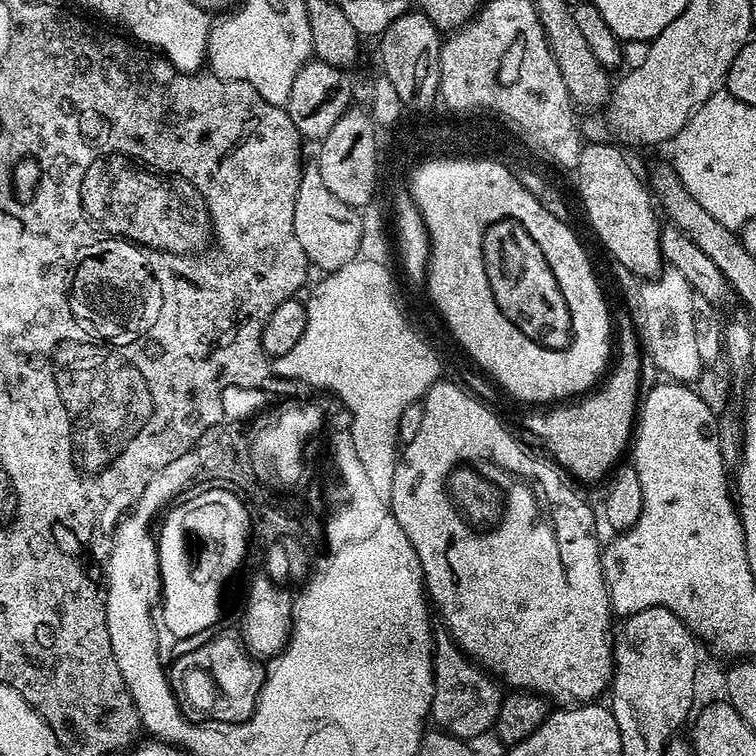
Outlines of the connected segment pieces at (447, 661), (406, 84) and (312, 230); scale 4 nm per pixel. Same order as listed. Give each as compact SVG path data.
M447 634L437 635L434 640L434 651L432 653L432 711L430 713L430 720L439 731L448 732L452 736L457 736L460 740L467 740L469 742L475 741L475 736L480 736L484 731L491 729L496 722L496 715L500 709L500 702L502 699L502 691L500 692L501 685L497 683L495 679L489 673L485 672L475 660L469 660L465 656L464 651L462 651L458 645L452 640L452 637Z
M419 10L403 12L379 37L380 56L384 59L383 75L394 84L398 90L398 97L403 107L416 112L424 112L431 109L437 103L440 94L439 56L442 43L441 33L426 18L426 14Z
M305 163L300 173L298 198L294 202L294 234L313 269L321 268L327 274L346 266L359 257L359 242L362 241L361 213L346 202L330 194L326 182L322 182L319 163Z

